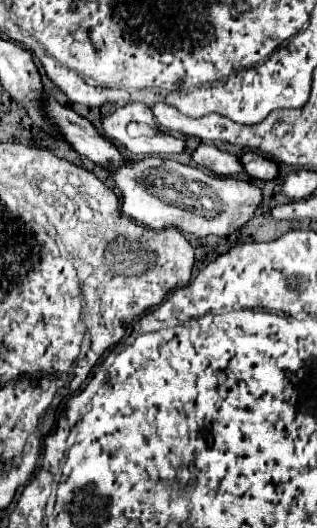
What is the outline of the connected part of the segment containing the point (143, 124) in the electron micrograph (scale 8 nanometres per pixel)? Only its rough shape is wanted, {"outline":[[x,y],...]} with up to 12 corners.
{"outline":[[141,102],[101,116],[103,134],[133,156],[177,154],[185,140],[161,134]]}

